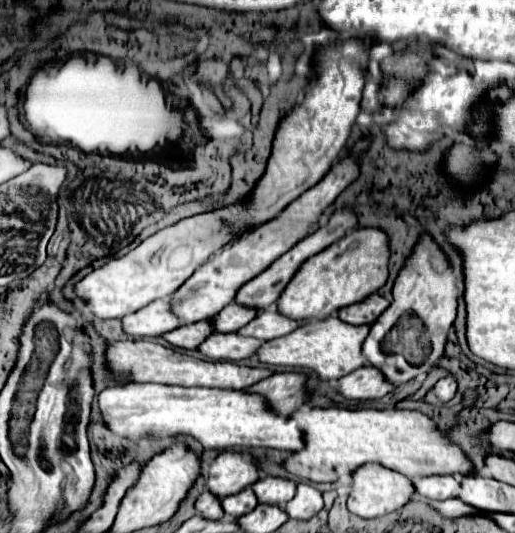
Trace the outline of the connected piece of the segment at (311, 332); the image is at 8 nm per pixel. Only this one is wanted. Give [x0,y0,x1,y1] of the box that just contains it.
[256,317,370,381]

